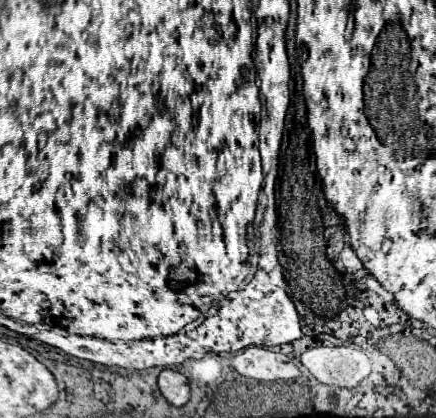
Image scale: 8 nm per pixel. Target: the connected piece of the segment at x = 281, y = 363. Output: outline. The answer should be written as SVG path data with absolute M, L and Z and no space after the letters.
M247 347L239 351L233 359L233 367L239 375L257 381L289 381L301 375L291 357L263 347Z

